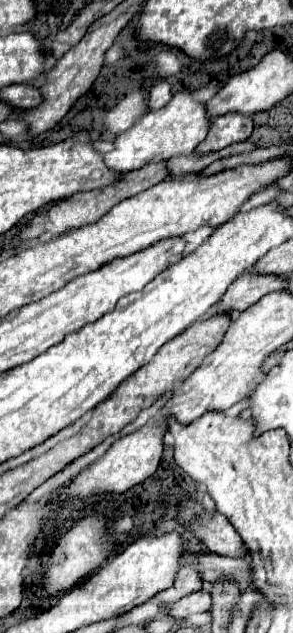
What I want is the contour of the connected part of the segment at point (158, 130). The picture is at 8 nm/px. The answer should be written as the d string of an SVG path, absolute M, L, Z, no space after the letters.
M181 89L163 109L149 111L137 125L117 135L115 149L105 153L105 165L119 173L127 173L141 169L147 163L157 163L175 155L189 155L205 139L211 123L213 119L207 113L207 103L197 101L193 89Z

